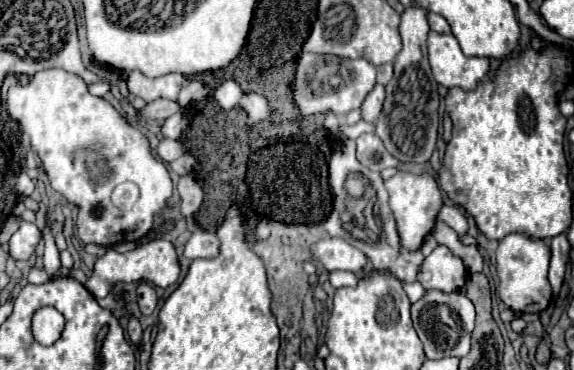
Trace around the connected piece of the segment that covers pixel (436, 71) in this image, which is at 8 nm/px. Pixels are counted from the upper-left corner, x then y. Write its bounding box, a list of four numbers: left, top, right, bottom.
[428,31,490,89]

